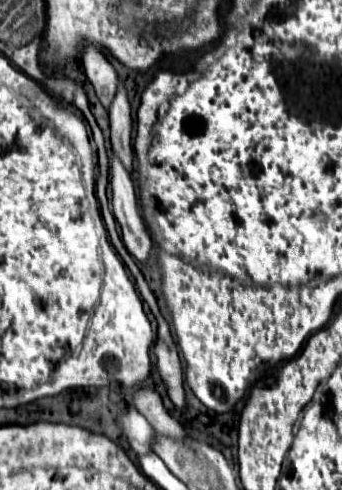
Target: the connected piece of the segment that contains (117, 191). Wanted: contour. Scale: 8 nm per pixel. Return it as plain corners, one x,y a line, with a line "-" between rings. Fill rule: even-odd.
115,155
111,161
111,189
113,189
113,215
121,225
121,239
127,251
137,261
145,263
149,259
153,241
139,213
133,181

